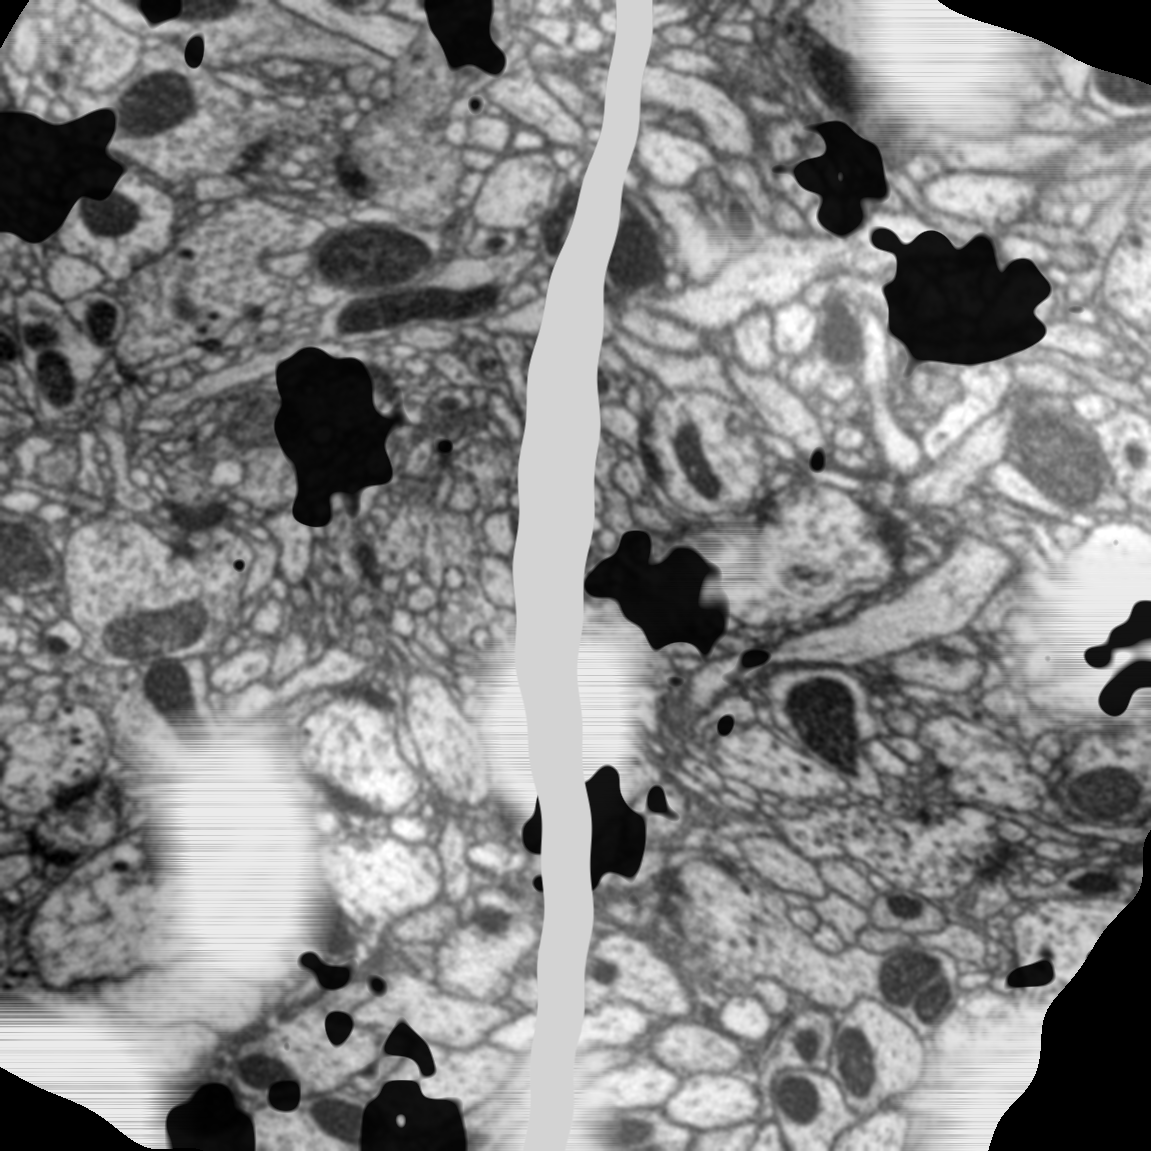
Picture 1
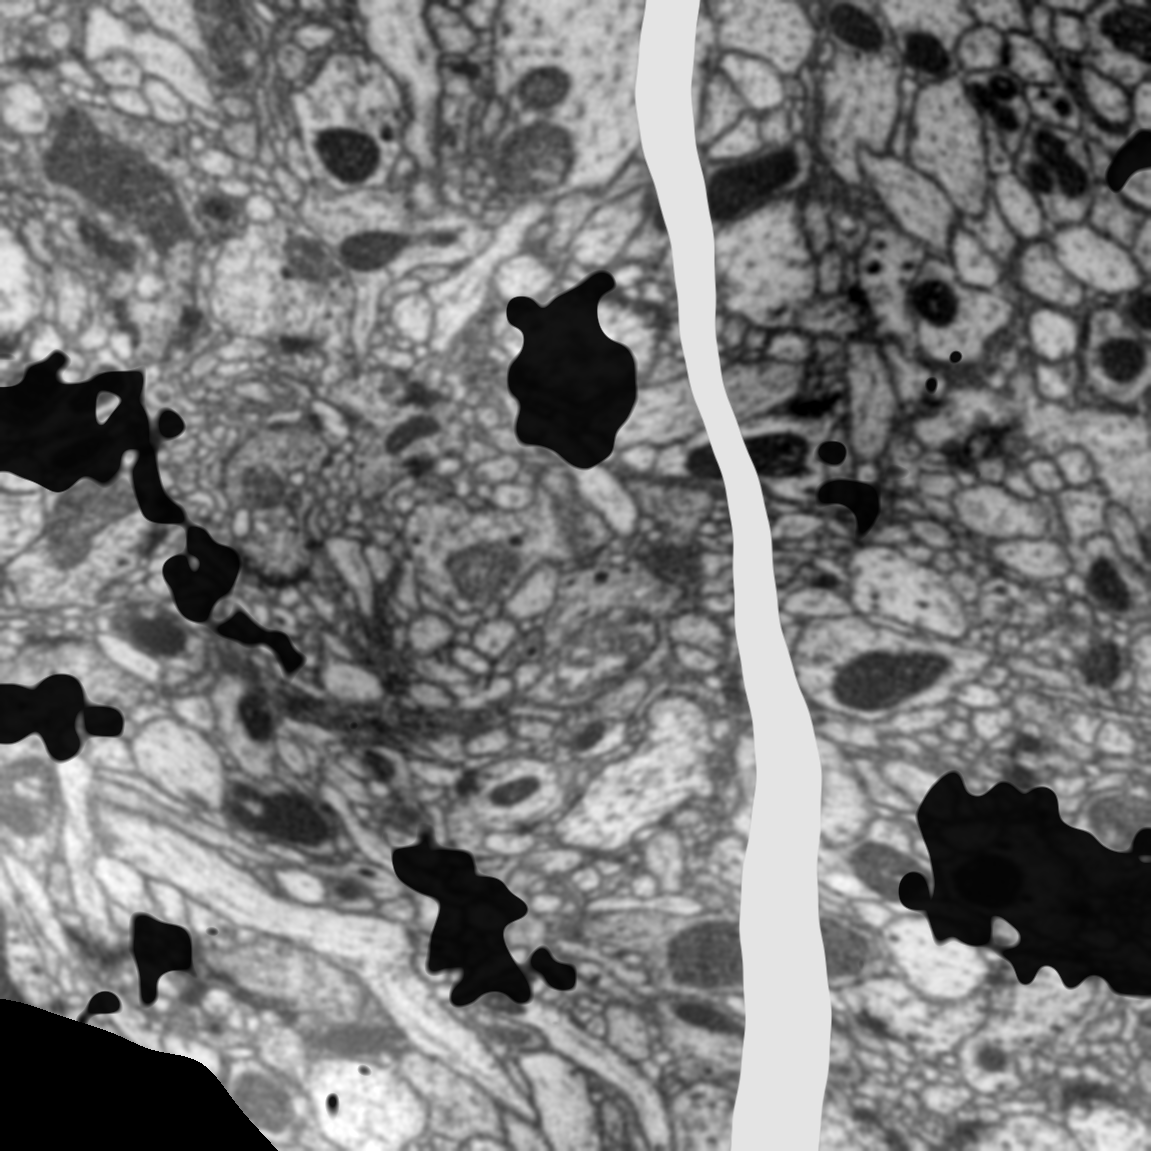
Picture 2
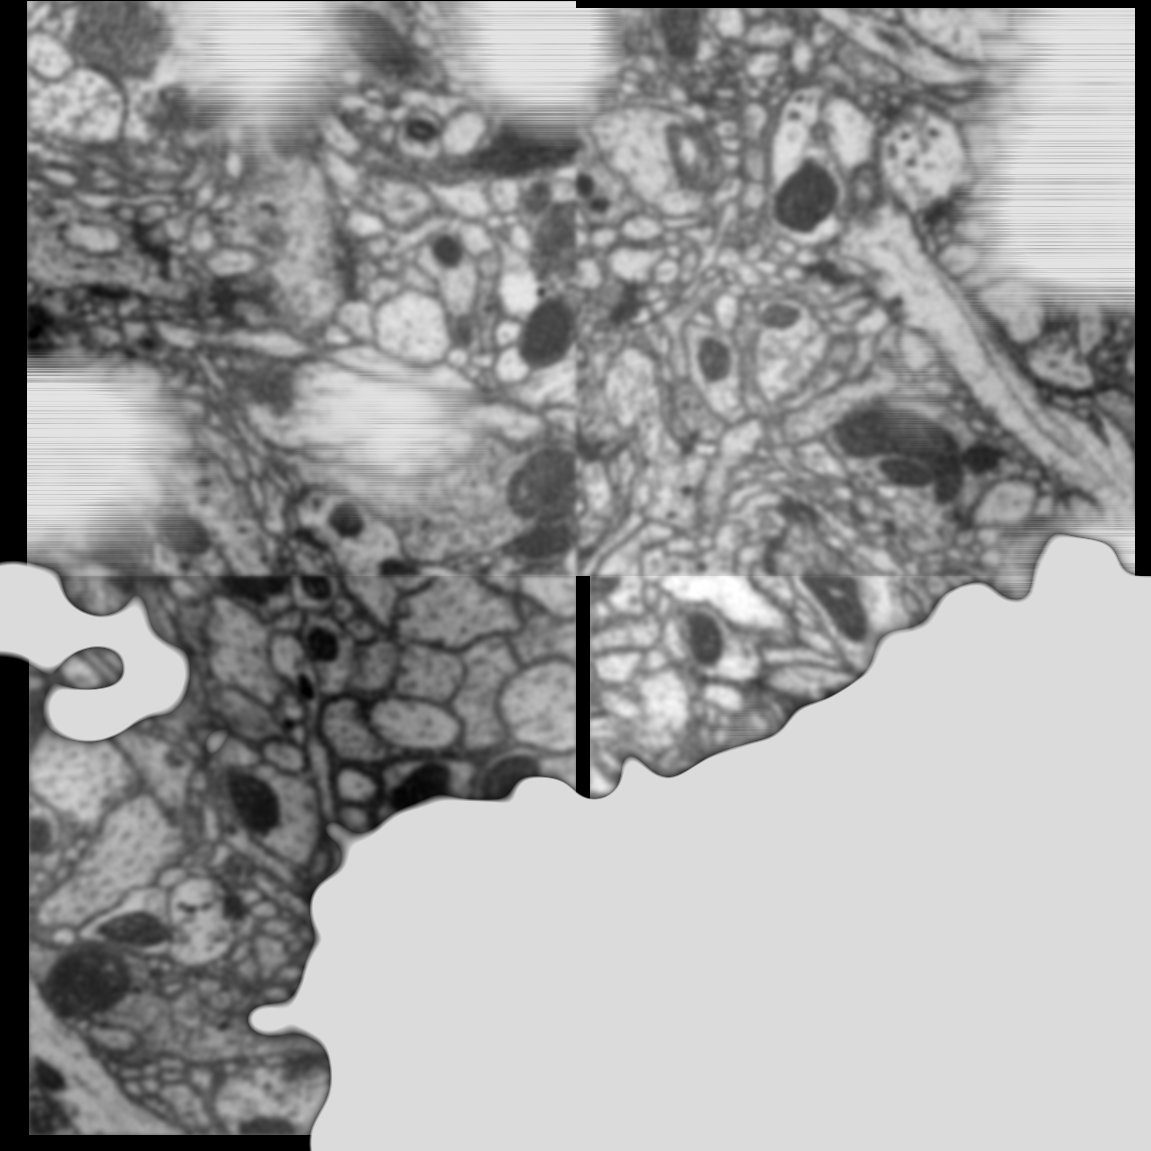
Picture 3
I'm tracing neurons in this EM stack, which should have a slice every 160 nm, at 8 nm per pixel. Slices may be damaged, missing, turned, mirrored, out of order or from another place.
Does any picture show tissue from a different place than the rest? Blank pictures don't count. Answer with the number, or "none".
none

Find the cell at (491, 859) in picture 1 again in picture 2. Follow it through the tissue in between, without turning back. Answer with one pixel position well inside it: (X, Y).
(784, 345)

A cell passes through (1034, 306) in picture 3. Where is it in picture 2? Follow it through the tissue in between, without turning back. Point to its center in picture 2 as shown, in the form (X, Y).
(522, 281)

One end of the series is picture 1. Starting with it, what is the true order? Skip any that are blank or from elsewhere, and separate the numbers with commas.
1, 2, 3

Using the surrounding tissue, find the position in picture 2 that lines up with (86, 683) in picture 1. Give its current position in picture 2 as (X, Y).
(301, 193)

